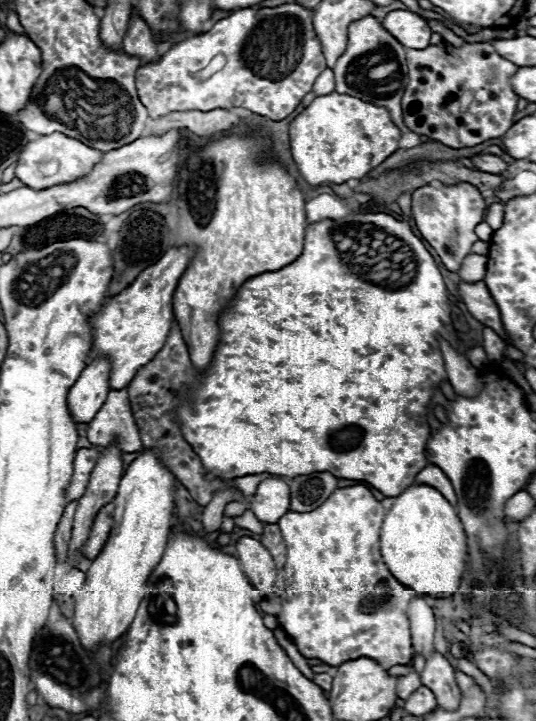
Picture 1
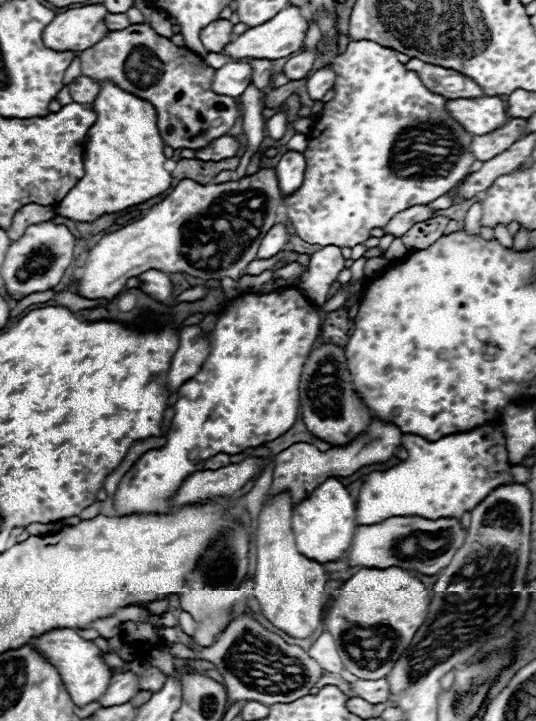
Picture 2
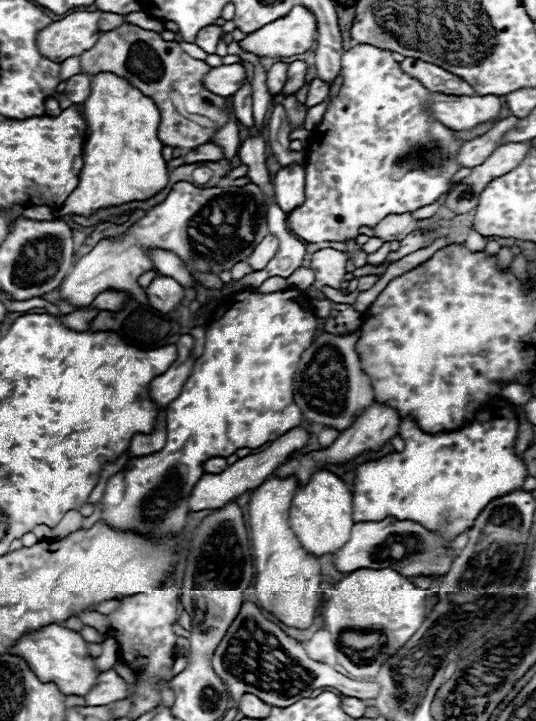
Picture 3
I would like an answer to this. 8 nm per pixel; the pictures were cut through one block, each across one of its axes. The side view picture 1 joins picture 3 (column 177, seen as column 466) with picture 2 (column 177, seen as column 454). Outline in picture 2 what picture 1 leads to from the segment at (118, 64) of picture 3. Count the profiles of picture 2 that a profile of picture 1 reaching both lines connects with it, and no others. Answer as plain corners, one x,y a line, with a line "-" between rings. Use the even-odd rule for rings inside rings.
130,24
124,30
108,32
98,44
80,52
80,66
84,76
110,78
126,92
148,100
156,108
160,136
172,148
204,148
204,144
228,134
240,116
234,98
210,90
214,68
202,56
176,48
168,38
158,36
148,24
-
156,52
164,52
164,56
154,56

